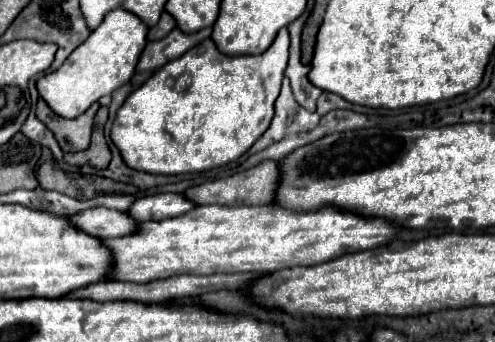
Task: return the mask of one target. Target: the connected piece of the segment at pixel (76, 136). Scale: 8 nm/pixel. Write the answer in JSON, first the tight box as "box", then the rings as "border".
{"box":[36,100,100,154],"border":[[[38,100],[36,104],[36,118],[40,122],[46,124],[46,128],[54,134],[54,138],[58,140],[60,148],[64,154],[68,152],[80,152],[86,150],[90,146],[90,132],[92,132],[92,122],[96,115],[96,110],[100,108],[100,104],[95,102],[78,118],[60,118],[56,116],[48,104],[44,100]]]}

